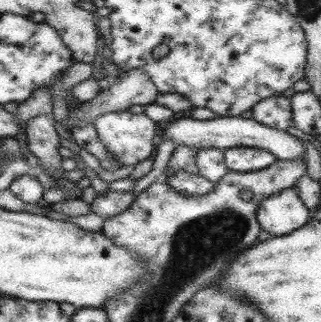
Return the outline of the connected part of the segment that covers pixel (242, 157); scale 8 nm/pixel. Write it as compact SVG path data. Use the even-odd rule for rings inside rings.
M250 147L223 149L224 163L228 172L246 173L266 169L277 159L273 154Z

